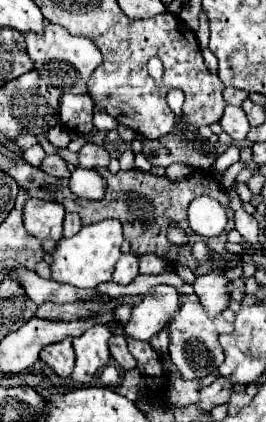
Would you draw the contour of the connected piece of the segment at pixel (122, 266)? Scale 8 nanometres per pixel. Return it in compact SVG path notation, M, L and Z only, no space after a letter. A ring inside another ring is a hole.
M126 253L118 259L112 281L118 285L128 285L138 275L138 259L132 253Z

